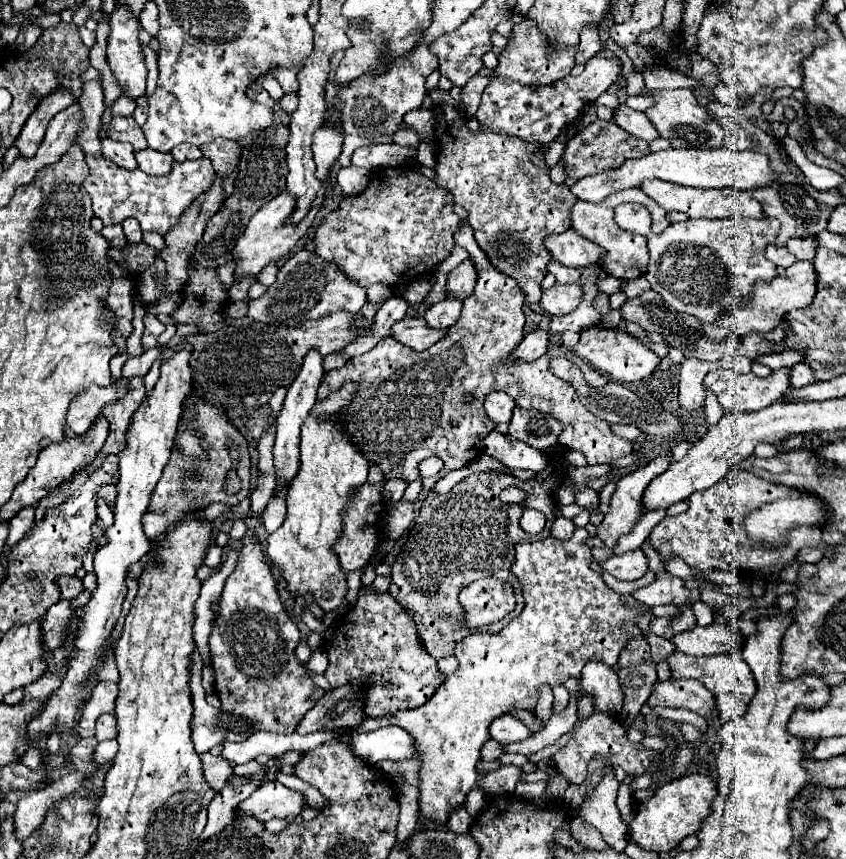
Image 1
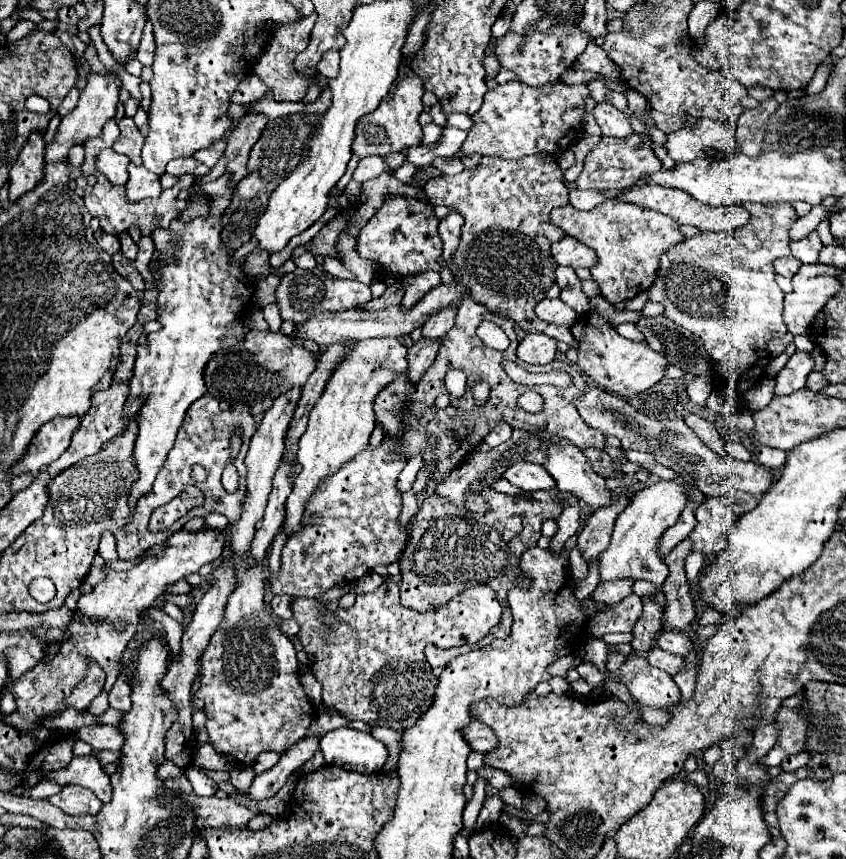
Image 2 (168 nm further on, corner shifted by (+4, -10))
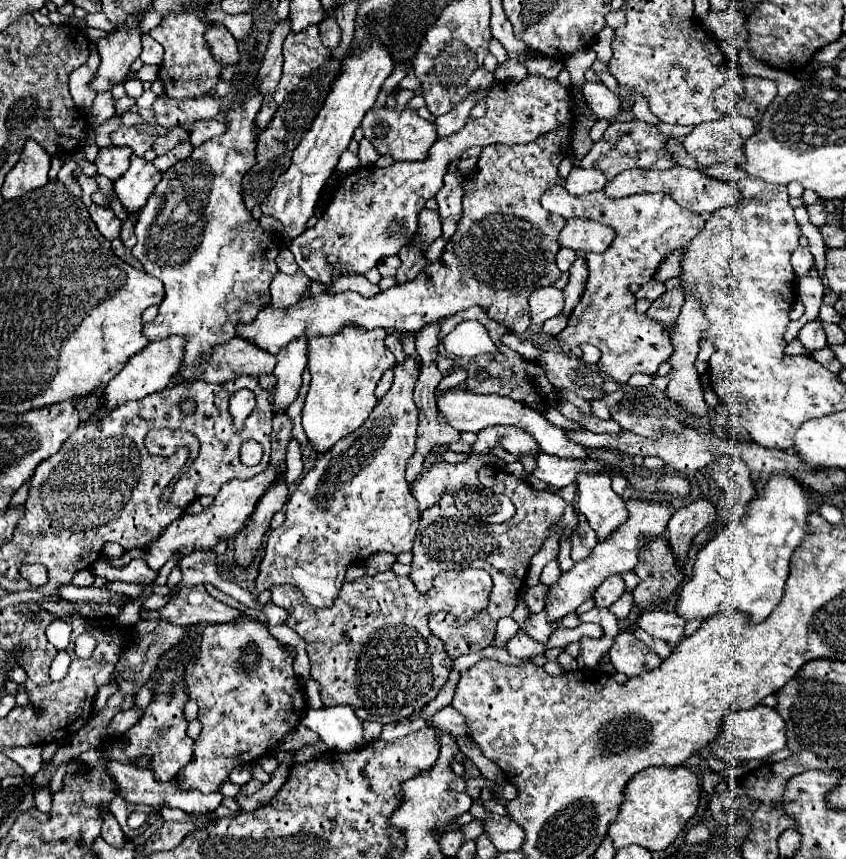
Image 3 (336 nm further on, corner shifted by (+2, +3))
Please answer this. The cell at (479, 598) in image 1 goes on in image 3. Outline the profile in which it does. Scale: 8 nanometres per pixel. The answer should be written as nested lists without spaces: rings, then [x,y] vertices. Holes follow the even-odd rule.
[[[462,569],[440,573],[428,593],[418,593],[410,577],[398,577],[392,571],[376,573],[374,577],[360,577],[354,583],[344,583],[334,605],[320,609],[312,607],[304,595],[292,585],[276,585],[270,589],[272,601],[284,607],[290,615],[286,625],[292,627],[304,641],[312,663],[312,677],[320,683],[320,697],[326,707],[350,705],[362,721],[398,723],[436,699],[450,675],[450,657],[446,657],[444,645],[428,629],[428,611],[446,611],[454,615],[458,625],[473,619],[488,607],[492,577],[482,569]]]

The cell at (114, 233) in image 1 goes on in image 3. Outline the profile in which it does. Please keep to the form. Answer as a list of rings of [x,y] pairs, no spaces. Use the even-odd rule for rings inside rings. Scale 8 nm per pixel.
[[[90,205],[90,217],[94,219],[98,231],[108,239],[116,239],[120,235],[120,227],[122,227],[122,221],[112,213],[112,209],[104,209],[104,207],[98,207],[98,205]]]

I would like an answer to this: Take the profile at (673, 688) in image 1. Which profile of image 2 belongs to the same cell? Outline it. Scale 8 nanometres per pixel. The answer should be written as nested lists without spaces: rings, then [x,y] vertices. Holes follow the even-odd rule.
[[[636,652],[620,666],[620,682],[638,702],[652,708],[664,708],[680,700],[680,690],[672,676],[650,666],[648,660]]]

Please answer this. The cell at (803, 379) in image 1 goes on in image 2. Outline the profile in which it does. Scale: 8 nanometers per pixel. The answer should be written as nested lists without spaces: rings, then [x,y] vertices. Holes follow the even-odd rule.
[[[812,372],[810,376],[808,376],[808,382],[806,382],[806,386],[810,388],[810,390],[814,390],[814,392],[820,392],[824,386],[828,386],[830,382],[828,382],[828,378],[822,374],[822,372]]]

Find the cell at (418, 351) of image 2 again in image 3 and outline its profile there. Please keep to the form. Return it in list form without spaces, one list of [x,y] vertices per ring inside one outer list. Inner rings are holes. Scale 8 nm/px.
[[[406,355],[404,363],[394,367],[394,383],[390,391],[378,401],[372,415],[364,421],[356,433],[346,435],[332,451],[324,453],[320,461],[300,479],[294,493],[288,499],[286,521],[268,533],[264,559],[260,563],[260,573],[256,579],[256,589],[266,591],[274,585],[290,583],[298,587],[308,603],[314,607],[330,607],[344,583],[344,573],[348,565],[364,563],[372,553],[386,551],[398,555],[412,549],[412,541],[418,529],[420,509],[404,479],[406,463],[416,451],[416,427],[418,411],[414,403],[414,387],[420,375],[418,359]]]

